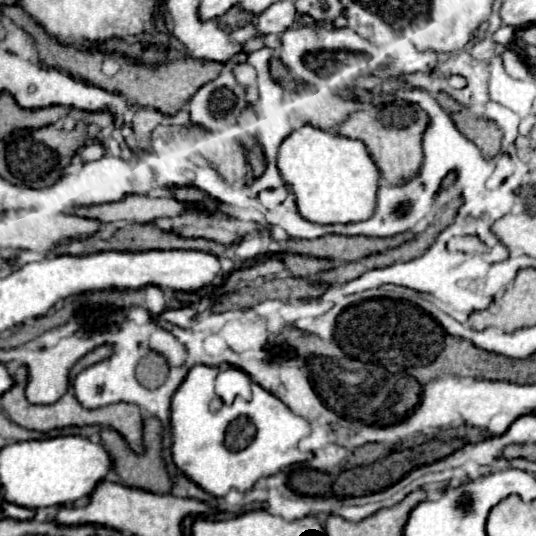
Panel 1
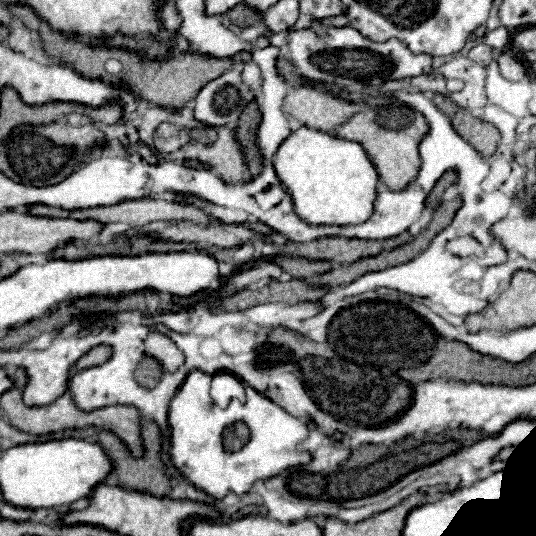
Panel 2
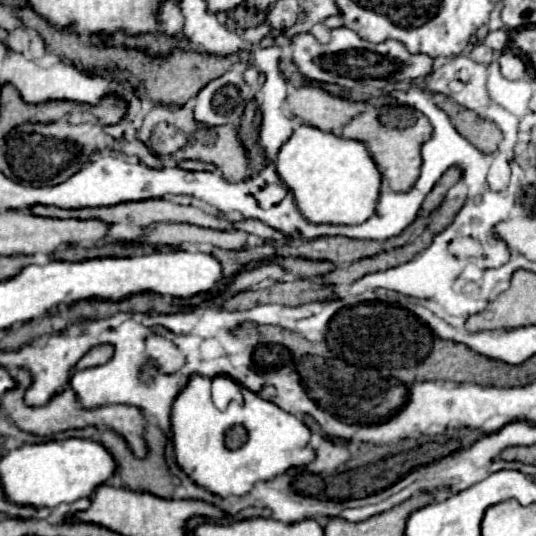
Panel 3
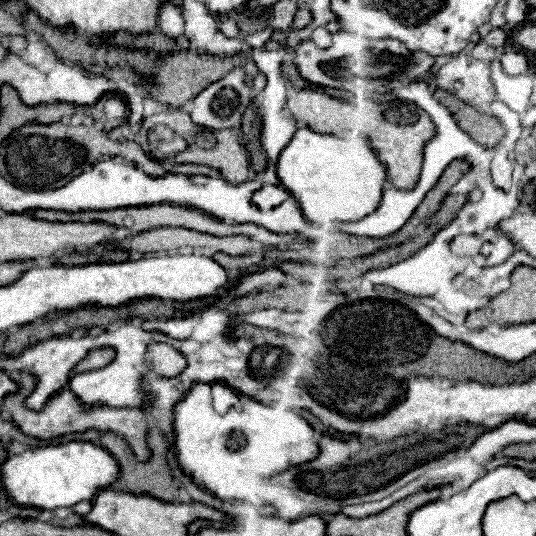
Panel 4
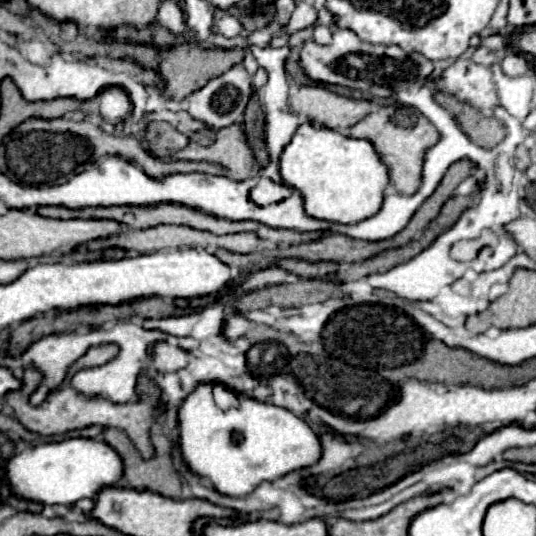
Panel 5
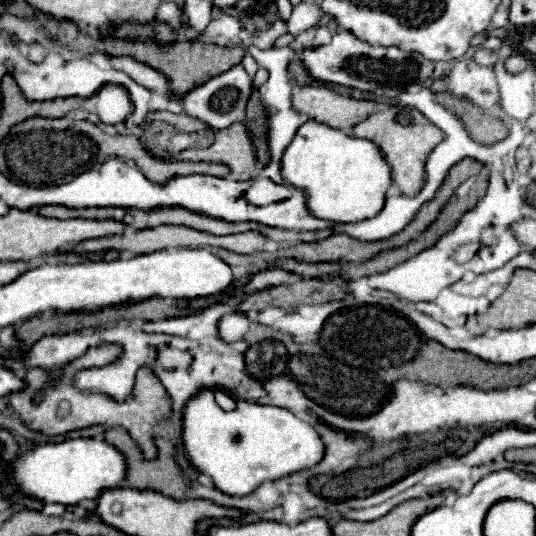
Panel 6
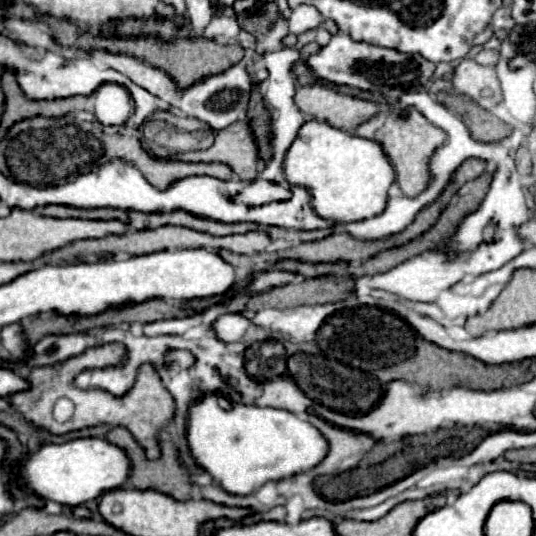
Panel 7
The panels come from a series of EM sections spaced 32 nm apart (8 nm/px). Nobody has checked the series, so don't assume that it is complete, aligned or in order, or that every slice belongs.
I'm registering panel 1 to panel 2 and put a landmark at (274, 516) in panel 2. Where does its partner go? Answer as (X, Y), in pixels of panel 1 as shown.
(278, 514)

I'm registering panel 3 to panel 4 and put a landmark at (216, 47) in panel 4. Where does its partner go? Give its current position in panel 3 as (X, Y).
(217, 44)

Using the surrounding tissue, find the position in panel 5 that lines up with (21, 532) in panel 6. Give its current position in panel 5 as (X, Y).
(21, 532)

